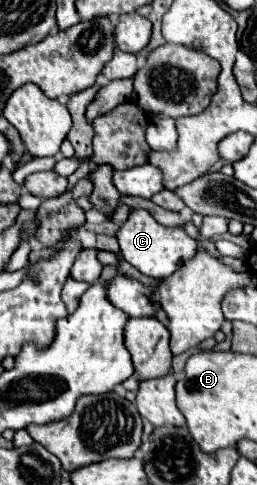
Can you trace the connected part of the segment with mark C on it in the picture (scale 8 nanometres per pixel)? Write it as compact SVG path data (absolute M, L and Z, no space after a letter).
M131 210L127 222L117 232L117 240L121 246L123 258L135 266L141 274L151 278L167 278L181 264L191 260L197 254L197 240L189 238L181 228L167 228L153 220L153 216L145 210Z

